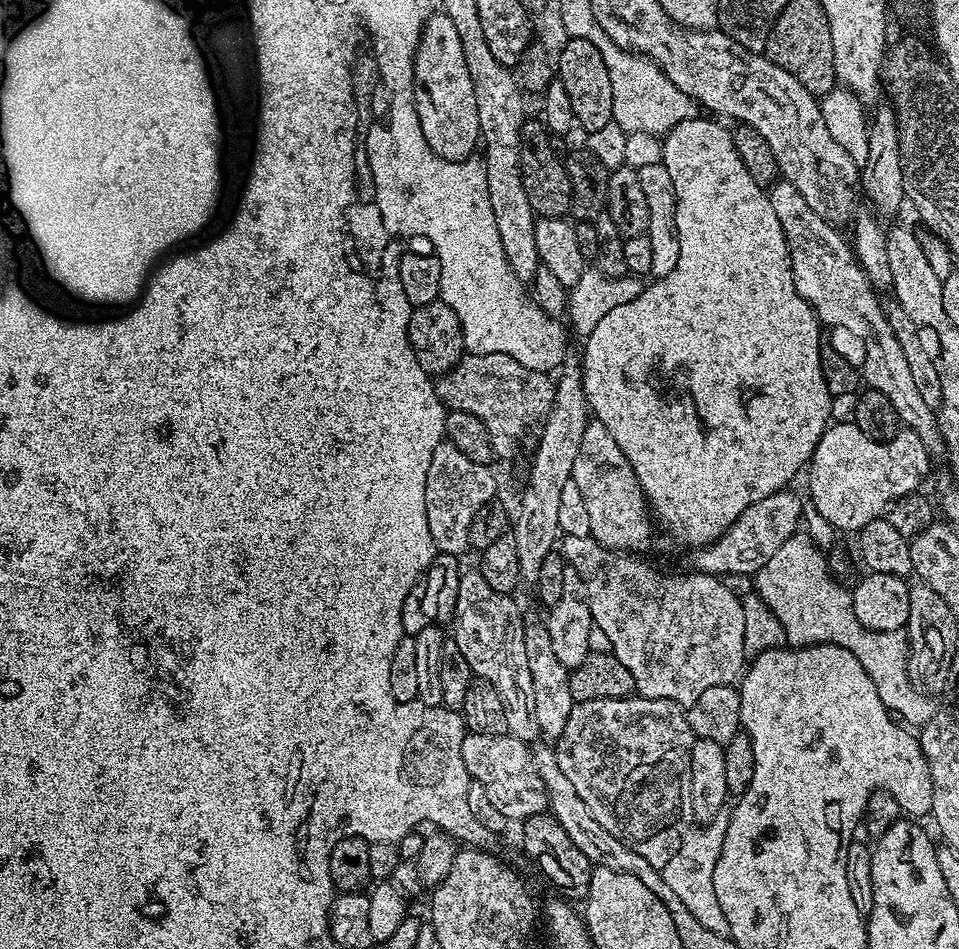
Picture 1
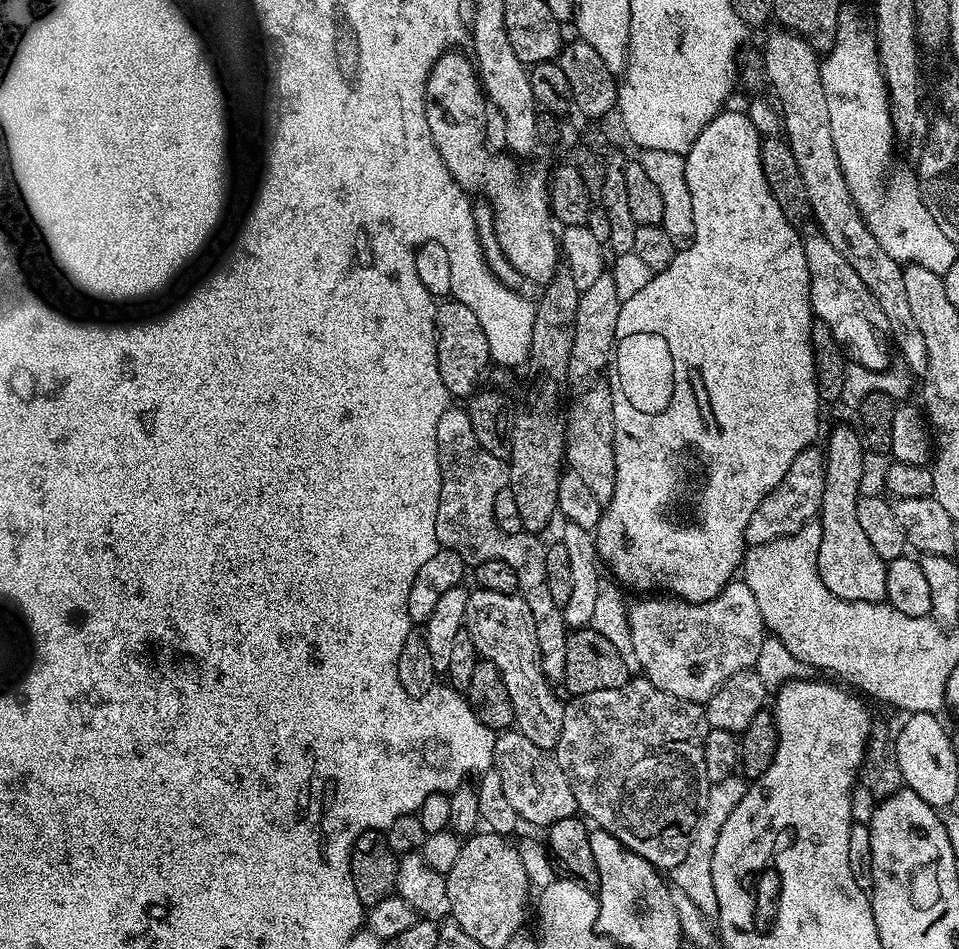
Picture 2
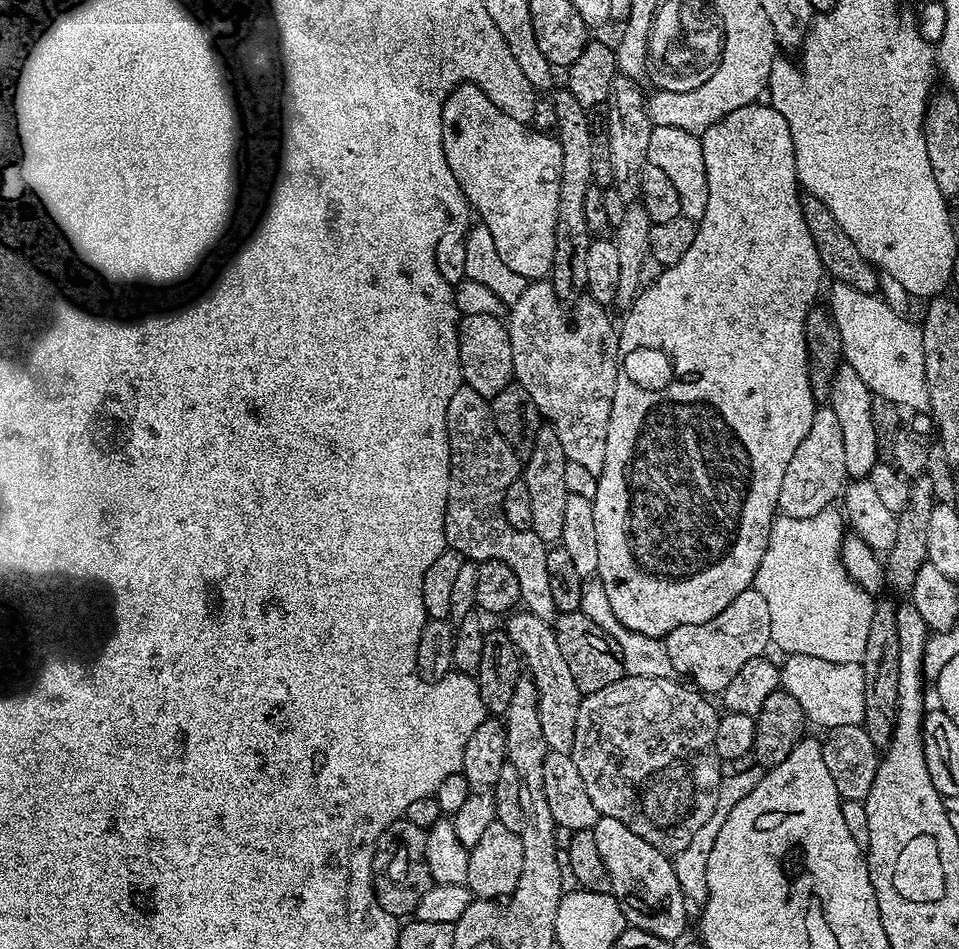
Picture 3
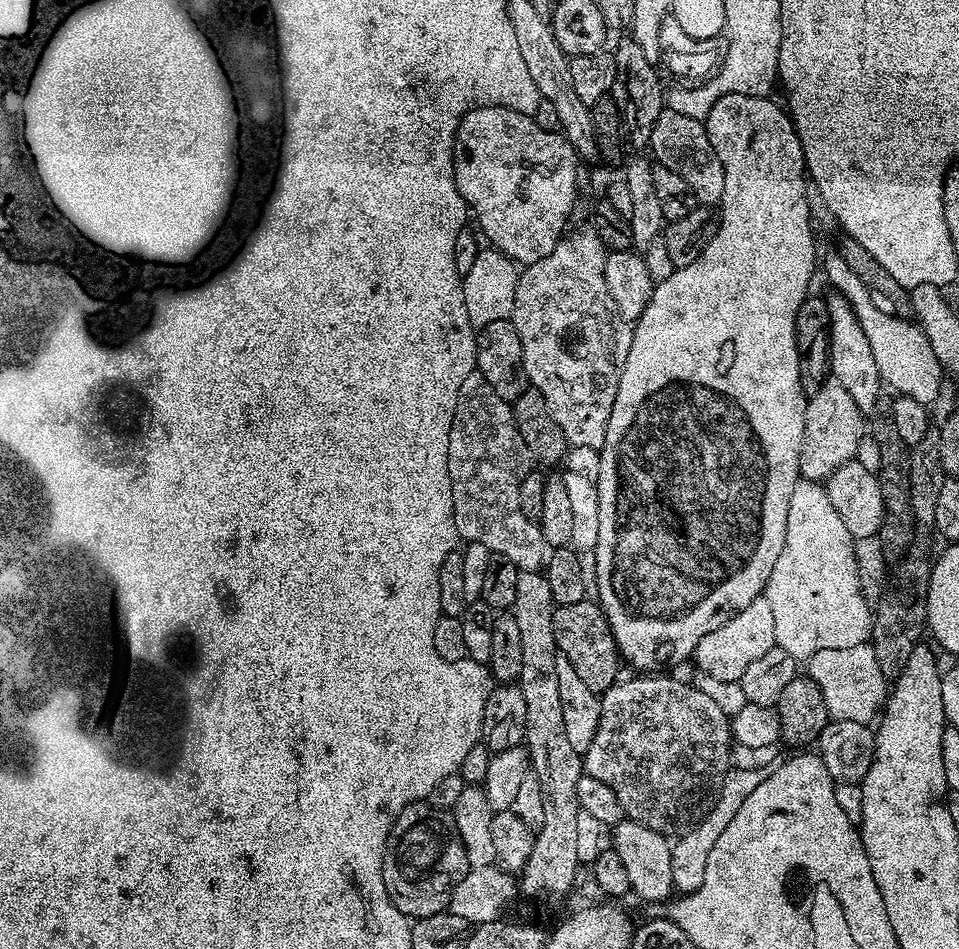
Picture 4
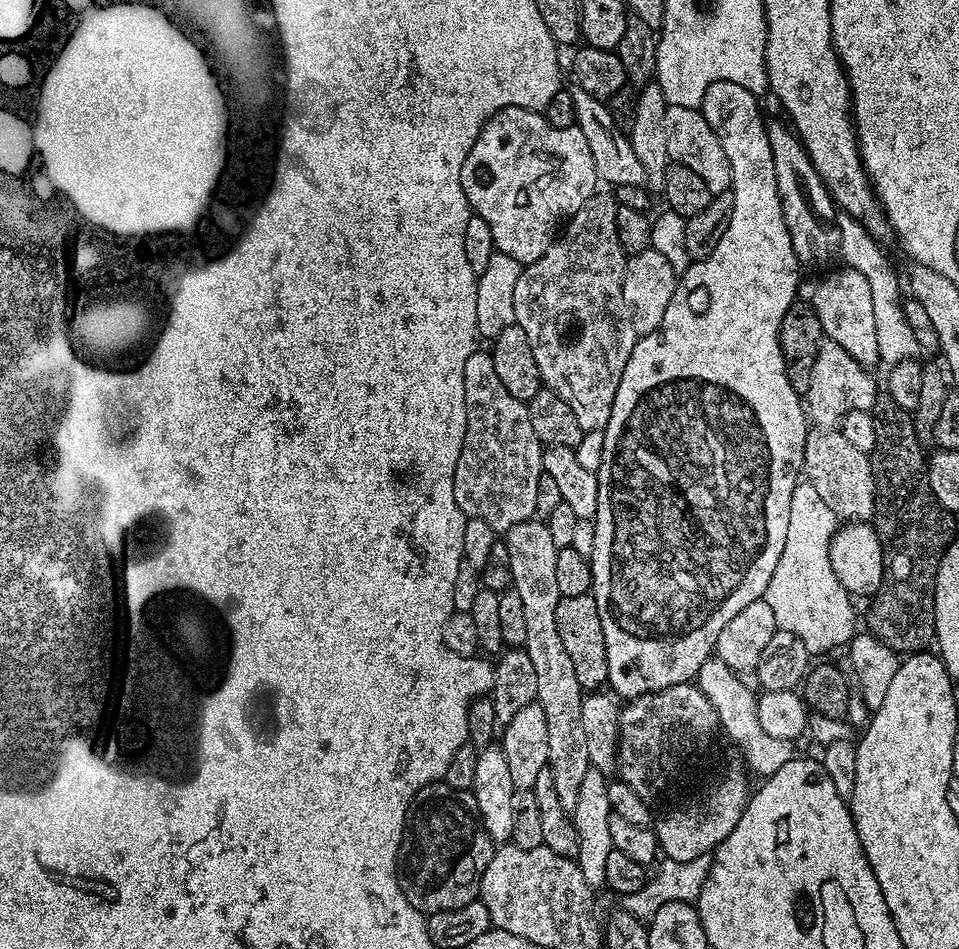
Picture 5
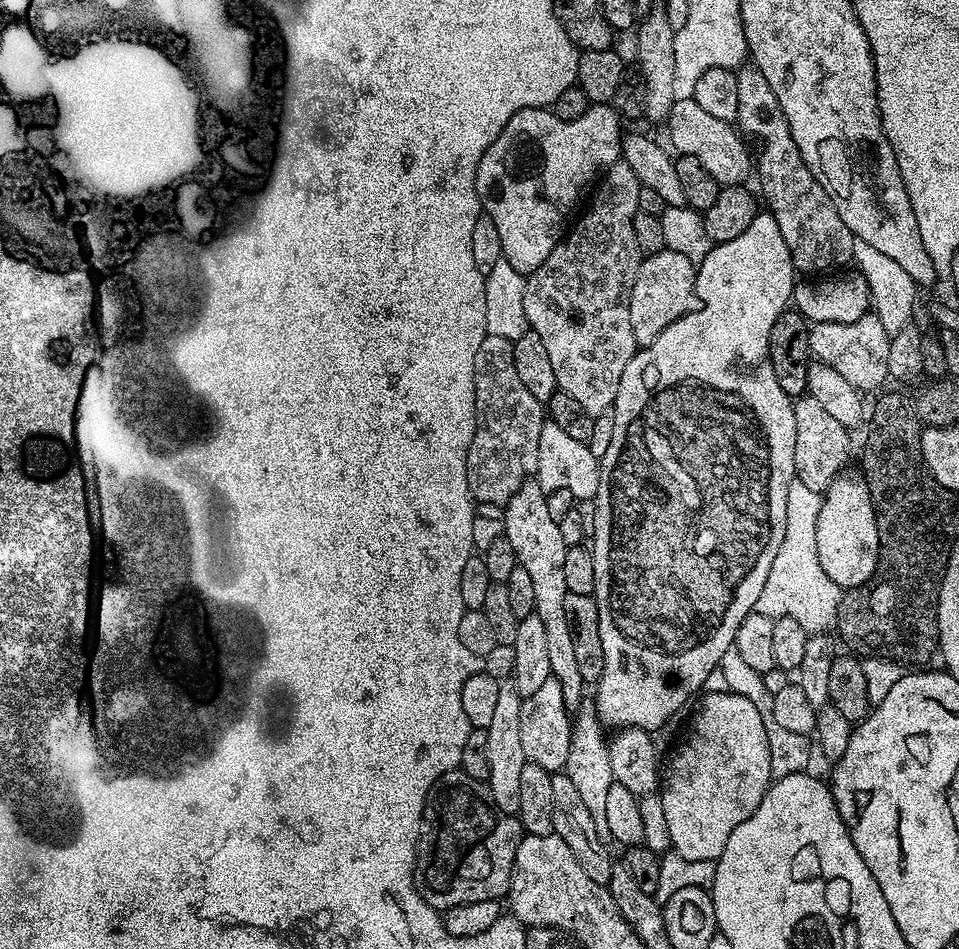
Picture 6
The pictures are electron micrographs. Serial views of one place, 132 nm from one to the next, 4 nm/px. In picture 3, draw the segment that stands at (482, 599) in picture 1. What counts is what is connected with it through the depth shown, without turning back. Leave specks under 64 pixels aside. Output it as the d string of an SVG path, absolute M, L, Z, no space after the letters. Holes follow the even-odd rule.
M516 610L507 617L506 631L530 671L540 695L538 718L542 718L542 736L546 738L549 752L571 753L574 746L574 728L578 726L578 706L582 693L574 686L574 677L566 667L566 658L558 650L555 627L549 621L538 618L533 612ZM509 619L509 620L508 620Z

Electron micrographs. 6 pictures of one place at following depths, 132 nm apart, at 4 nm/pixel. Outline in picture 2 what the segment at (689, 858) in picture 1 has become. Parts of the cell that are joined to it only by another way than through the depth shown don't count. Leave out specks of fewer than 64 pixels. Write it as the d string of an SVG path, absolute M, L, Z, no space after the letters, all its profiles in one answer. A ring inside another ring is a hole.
M733 774L722 778L722 782L713 784L707 789L702 801L700 817L692 832L692 841L686 850L686 858L682 858L682 862L678 862L678 866L670 869L671 883L679 886L694 901L694 906L698 906L698 910L702 910L702 914L709 918L718 917L718 894L714 894L714 874L712 873L714 846L718 843L718 834L722 834L722 826L726 822L726 818L730 818L734 806L738 806L738 802L742 802L748 785L749 781L743 775Z

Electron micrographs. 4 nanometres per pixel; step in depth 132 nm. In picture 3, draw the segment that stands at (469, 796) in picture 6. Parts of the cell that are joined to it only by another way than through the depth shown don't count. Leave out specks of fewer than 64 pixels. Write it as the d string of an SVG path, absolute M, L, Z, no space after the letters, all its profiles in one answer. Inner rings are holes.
M403 818L393 822L377 838L372 863L372 885L378 906L382 906L386 914L397 918L411 917L416 911L420 895L429 888L428 865L424 862L425 839L425 829Z

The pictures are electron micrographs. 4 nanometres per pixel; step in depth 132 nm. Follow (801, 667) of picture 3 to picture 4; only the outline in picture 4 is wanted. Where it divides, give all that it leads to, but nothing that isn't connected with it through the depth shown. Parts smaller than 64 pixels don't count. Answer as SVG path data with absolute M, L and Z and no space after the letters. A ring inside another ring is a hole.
M871 643L850 646L846 650L818 650L818 654L807 657L806 664L806 675L822 690L826 710L833 721L849 719L871 725L877 719L886 703L890 684L884 679L878 666L878 654L874 654Z

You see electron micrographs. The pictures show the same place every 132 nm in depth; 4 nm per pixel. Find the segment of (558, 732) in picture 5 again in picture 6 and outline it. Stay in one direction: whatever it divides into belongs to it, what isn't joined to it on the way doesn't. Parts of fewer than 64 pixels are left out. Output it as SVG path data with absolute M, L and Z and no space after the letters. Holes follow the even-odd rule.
M535 478L525 480L514 493L508 503L503 505L504 535L510 538L510 546L514 546L517 565L530 574L534 585L535 615L542 618L542 627L546 629L546 642L550 658L550 670L560 684L564 706L575 710L580 699L586 695L586 685L582 674L578 674L578 658L574 655L574 638L570 630L568 615L564 613L566 602L566 578L562 566L566 563L566 542L562 542L560 521L550 518L548 493Z

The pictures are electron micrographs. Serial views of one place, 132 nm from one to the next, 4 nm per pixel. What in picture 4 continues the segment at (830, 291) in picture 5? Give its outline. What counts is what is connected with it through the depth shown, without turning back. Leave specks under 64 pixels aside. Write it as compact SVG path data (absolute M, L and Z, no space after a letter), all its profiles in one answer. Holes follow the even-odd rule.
M832 294L827 297L830 314L830 330L828 331L828 362L830 376L840 384L850 398L860 407L861 412L868 414L880 396L882 381L878 374L878 366L874 363L874 354L870 351L870 342L866 339L866 330L862 330L862 322L858 322L855 310L848 304L846 297Z

